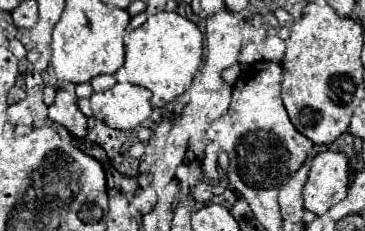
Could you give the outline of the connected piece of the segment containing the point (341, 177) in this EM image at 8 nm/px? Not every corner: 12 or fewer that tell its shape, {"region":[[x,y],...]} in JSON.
{"region":[[308,159],[304,209],[324,215],[346,197],[346,159]]}

